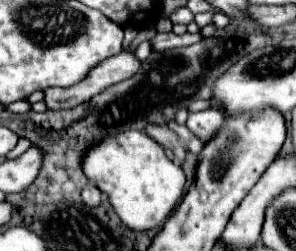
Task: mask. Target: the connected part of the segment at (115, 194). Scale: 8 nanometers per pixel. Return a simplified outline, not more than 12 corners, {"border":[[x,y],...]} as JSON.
{"border":[[142,131],[104,135],[84,175],[122,223],[164,223],[186,177]]}

